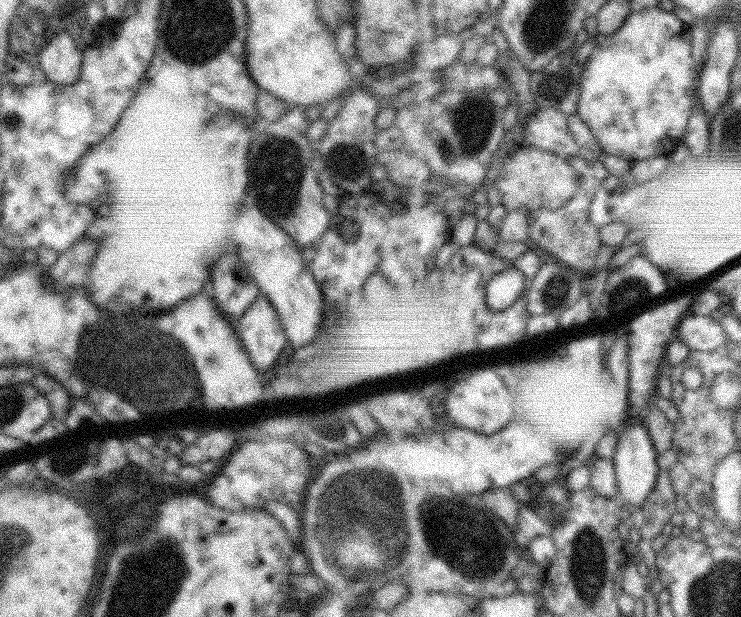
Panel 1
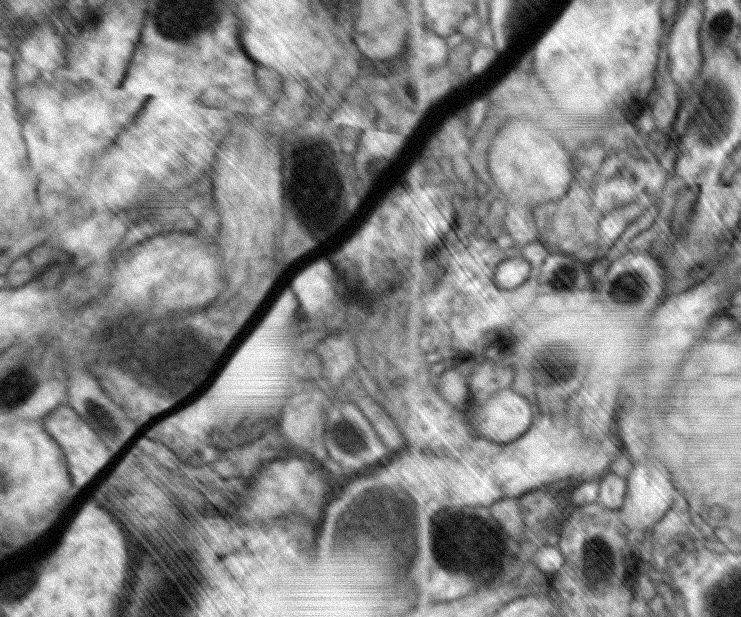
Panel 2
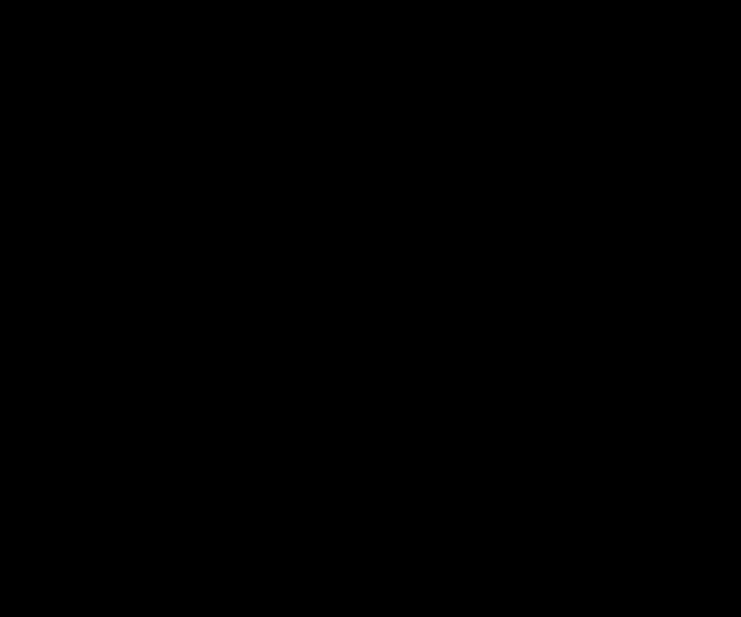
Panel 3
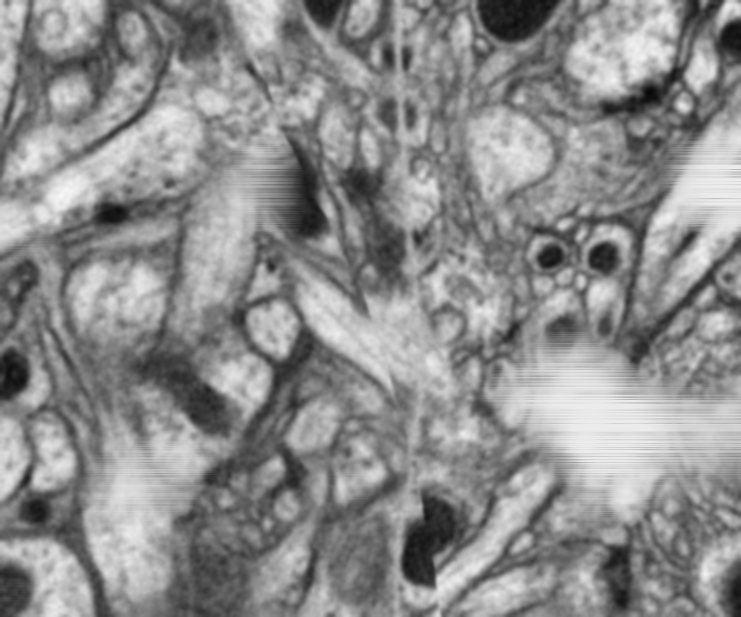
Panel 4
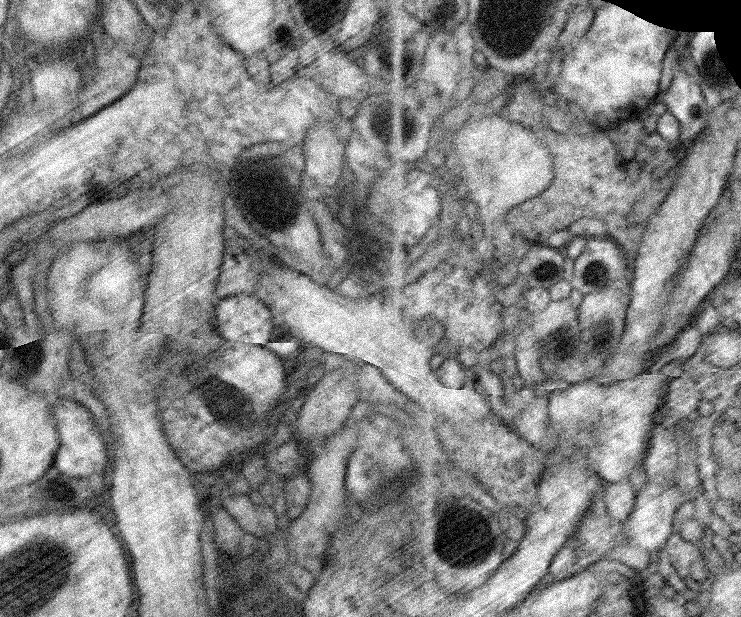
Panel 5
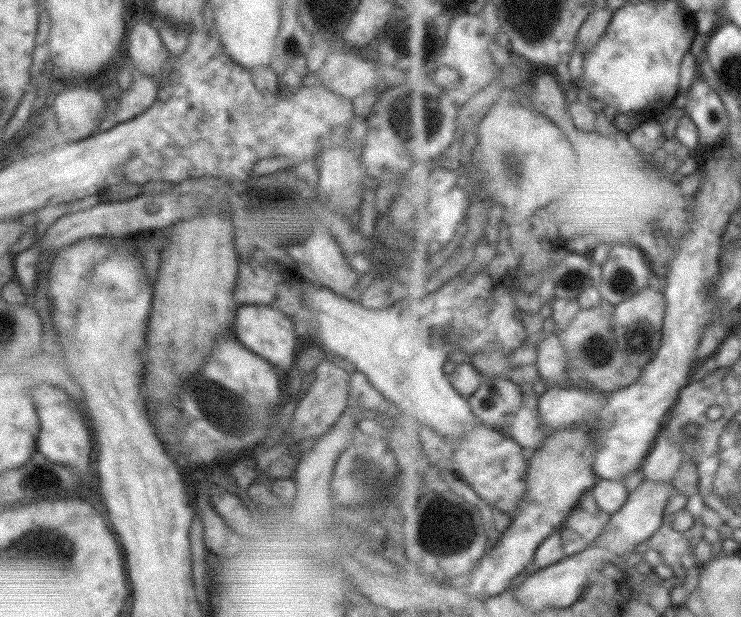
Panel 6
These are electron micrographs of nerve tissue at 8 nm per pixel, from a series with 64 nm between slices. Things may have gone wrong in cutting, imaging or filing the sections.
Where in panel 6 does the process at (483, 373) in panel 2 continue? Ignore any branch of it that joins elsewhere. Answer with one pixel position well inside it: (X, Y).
(499, 400)

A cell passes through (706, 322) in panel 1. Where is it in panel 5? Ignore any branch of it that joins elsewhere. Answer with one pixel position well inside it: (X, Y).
(729, 349)

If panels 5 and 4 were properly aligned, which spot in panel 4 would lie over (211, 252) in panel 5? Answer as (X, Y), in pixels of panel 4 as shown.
(244, 260)

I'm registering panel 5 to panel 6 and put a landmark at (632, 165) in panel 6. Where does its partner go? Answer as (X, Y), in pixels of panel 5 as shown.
(612, 161)

